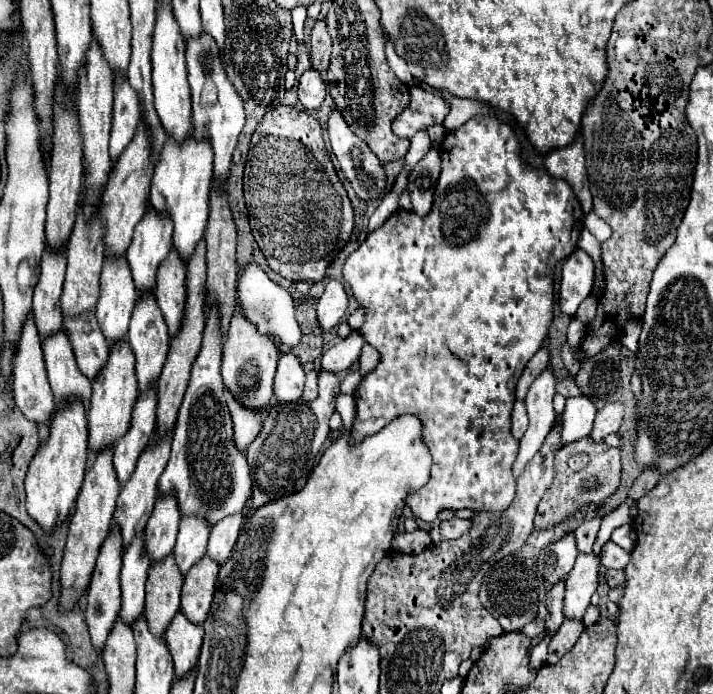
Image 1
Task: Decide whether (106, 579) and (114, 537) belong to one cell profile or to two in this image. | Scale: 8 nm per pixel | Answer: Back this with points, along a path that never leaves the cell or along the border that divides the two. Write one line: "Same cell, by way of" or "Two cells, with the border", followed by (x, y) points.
Same cell, by way of (108, 558)

